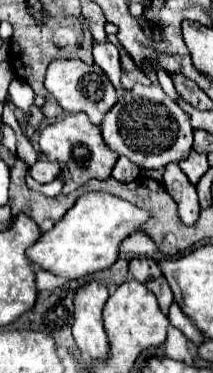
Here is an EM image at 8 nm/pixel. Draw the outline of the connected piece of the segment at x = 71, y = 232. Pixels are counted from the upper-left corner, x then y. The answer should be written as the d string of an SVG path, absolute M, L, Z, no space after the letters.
M87 192L85 196L79 196L73 208L49 232L43 232L43 238L39 238L31 248L27 248L27 256L33 264L57 276L77 280L87 274L111 268L119 258L121 242L127 236L135 234L149 218L149 210L137 208L135 204L121 200L113 194Z

